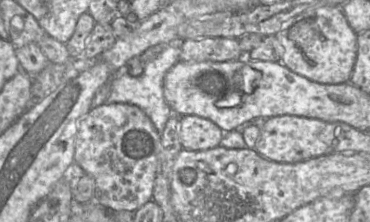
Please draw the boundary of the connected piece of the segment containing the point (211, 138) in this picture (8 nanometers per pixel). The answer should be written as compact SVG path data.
M197 115L179 118L179 139L185 149L208 150L221 145L223 130L210 119Z

